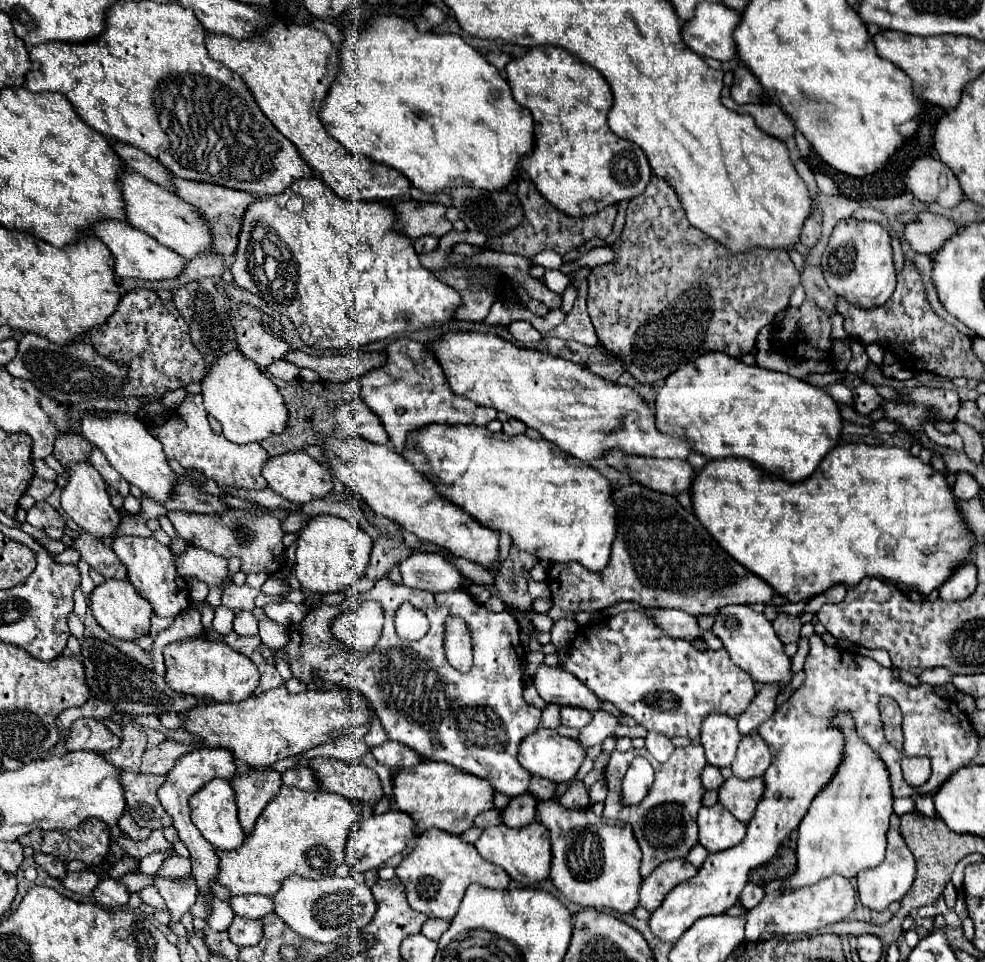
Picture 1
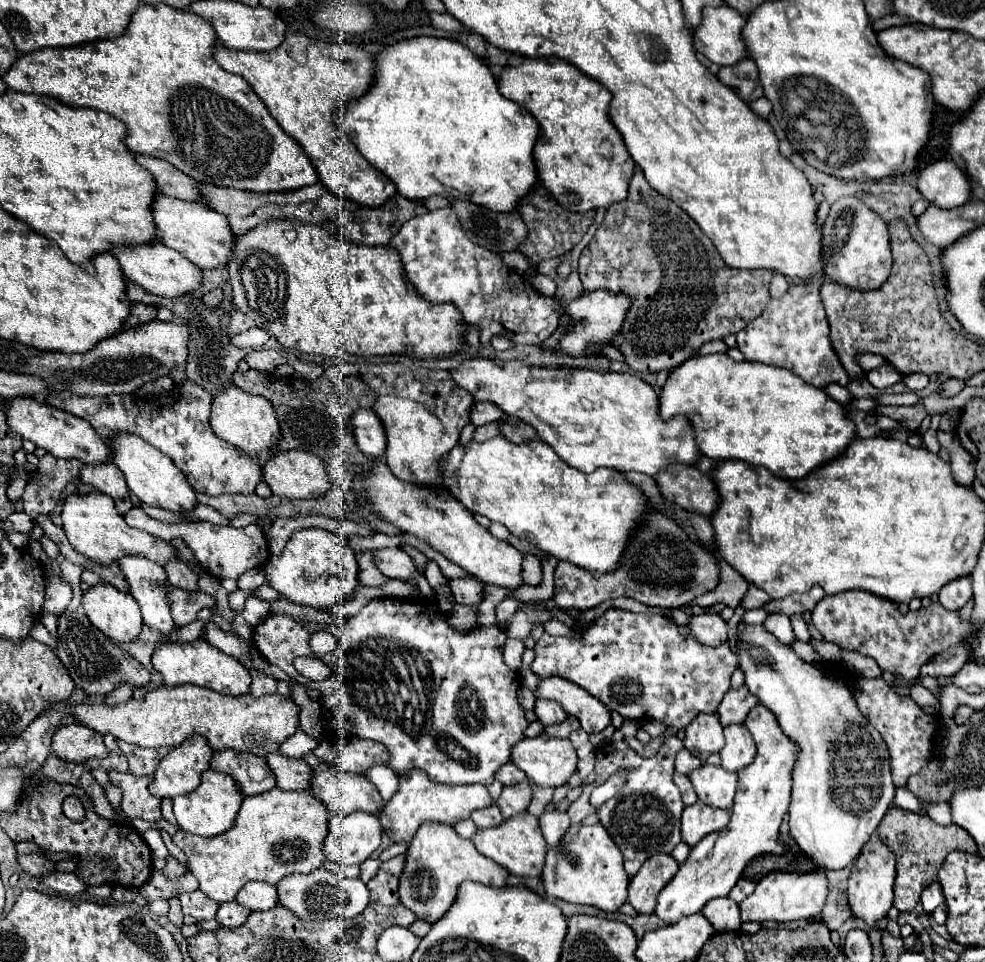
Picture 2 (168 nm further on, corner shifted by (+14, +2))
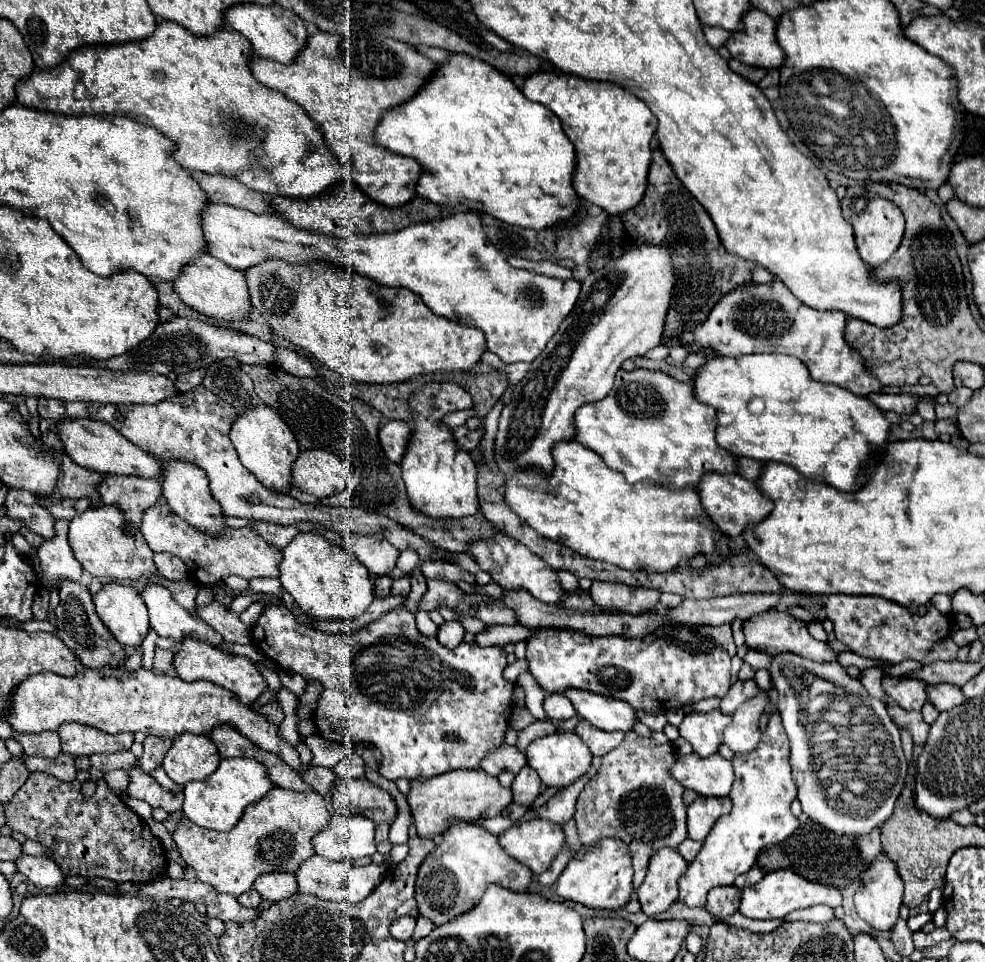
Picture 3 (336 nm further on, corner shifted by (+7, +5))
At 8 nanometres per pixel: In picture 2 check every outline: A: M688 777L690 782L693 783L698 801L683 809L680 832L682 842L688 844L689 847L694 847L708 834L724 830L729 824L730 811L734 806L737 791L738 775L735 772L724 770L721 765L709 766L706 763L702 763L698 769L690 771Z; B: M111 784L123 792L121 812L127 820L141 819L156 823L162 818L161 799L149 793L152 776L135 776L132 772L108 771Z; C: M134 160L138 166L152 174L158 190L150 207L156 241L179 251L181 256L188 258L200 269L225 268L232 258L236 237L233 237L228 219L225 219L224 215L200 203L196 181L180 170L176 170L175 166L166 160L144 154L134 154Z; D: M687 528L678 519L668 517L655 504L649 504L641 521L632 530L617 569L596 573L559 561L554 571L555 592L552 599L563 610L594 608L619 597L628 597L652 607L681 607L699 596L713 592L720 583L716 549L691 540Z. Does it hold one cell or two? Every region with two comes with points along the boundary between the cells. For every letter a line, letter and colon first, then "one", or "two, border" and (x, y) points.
A: two, border (698, 801), (700, 800), (707, 805), (729, 811)
B: one
C: two, border (158, 193), (187, 201), (199, 201)
D: one

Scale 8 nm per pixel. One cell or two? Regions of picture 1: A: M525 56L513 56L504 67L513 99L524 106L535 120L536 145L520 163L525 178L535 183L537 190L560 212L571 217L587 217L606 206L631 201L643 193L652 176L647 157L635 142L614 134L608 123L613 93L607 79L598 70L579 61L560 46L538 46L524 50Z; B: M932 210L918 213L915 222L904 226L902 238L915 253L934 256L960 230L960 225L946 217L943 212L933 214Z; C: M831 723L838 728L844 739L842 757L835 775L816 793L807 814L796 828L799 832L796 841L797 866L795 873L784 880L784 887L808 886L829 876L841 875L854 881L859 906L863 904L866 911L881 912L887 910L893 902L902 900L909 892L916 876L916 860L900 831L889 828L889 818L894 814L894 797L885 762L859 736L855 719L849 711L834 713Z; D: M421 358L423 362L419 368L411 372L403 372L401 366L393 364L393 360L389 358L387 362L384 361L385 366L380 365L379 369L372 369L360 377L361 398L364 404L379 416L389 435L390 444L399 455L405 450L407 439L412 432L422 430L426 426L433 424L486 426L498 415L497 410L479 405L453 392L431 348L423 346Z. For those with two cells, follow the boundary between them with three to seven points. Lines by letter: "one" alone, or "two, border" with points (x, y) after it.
A: one
B: one
C: two, border (890, 828), (886, 832), (885, 855), (881, 861), (873, 867), (864, 869), (854, 880)
D: one

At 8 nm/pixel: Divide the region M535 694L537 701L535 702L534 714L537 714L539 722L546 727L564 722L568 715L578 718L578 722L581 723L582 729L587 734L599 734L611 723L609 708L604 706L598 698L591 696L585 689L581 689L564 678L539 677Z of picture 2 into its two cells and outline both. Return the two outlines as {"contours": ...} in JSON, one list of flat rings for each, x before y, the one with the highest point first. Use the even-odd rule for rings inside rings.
{"contours":[[[539,677,535,694,537,698,559,703,568,715,578,718,587,734,599,734,611,723,609,708,564,678]],[[537,698,534,714,537,714,539,722,543,723,546,727,560,724,568,717,567,712,563,710,559,703,552,702,552,700,544,700,544,698]]]}

